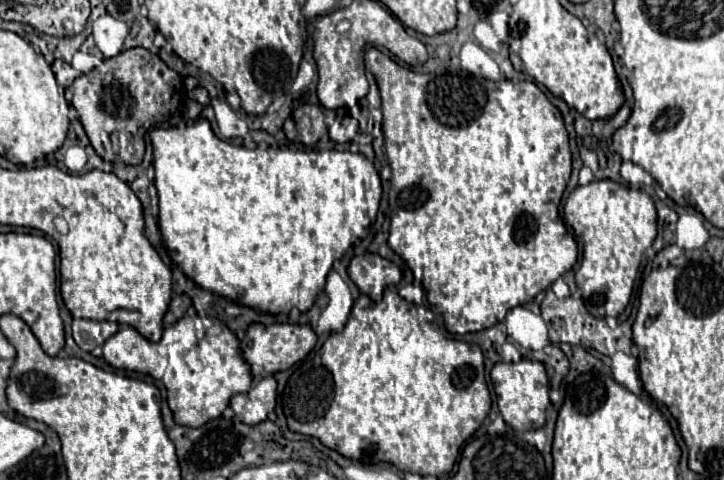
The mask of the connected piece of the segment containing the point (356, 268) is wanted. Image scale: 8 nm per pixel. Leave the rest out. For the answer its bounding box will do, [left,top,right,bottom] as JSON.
[347,254,401,302]

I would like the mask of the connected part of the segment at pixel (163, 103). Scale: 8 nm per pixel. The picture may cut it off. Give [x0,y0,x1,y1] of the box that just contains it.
[71,48,185,166]

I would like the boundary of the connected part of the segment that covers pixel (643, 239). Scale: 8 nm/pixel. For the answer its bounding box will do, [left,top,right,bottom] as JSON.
[563,180,657,318]

